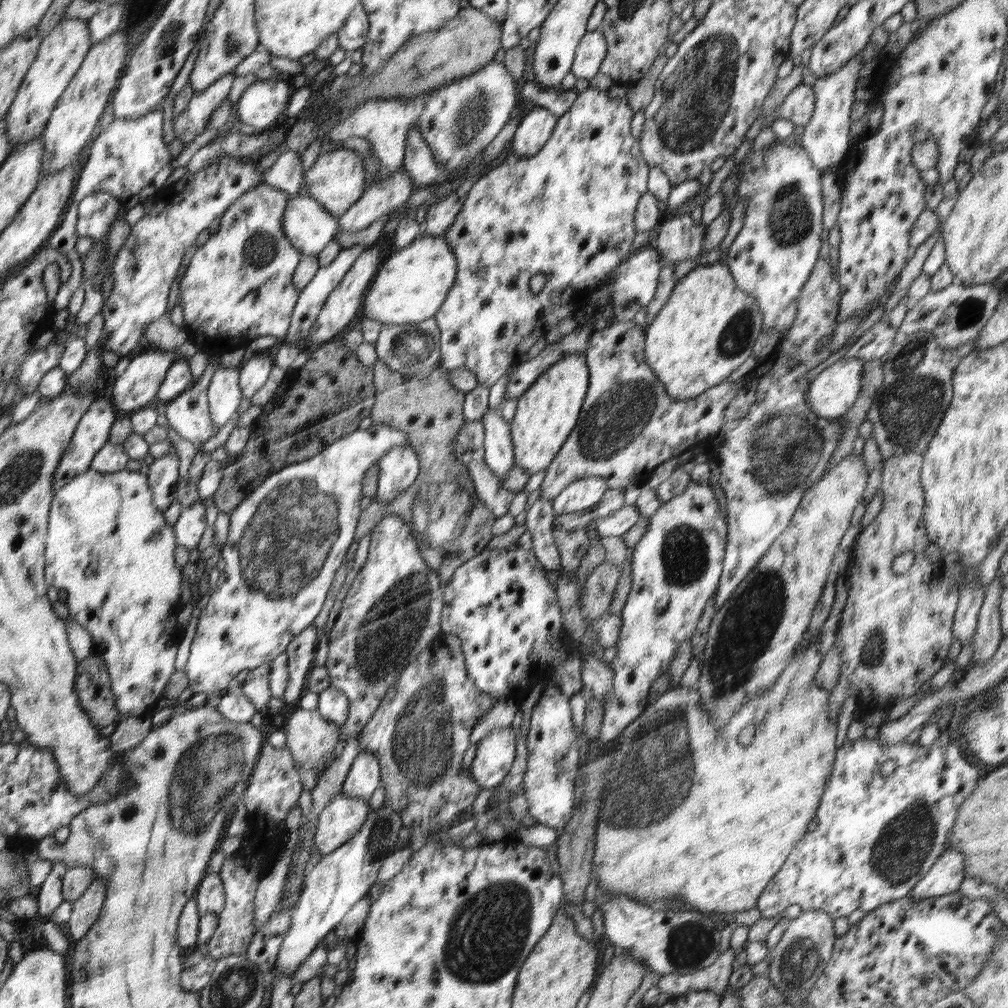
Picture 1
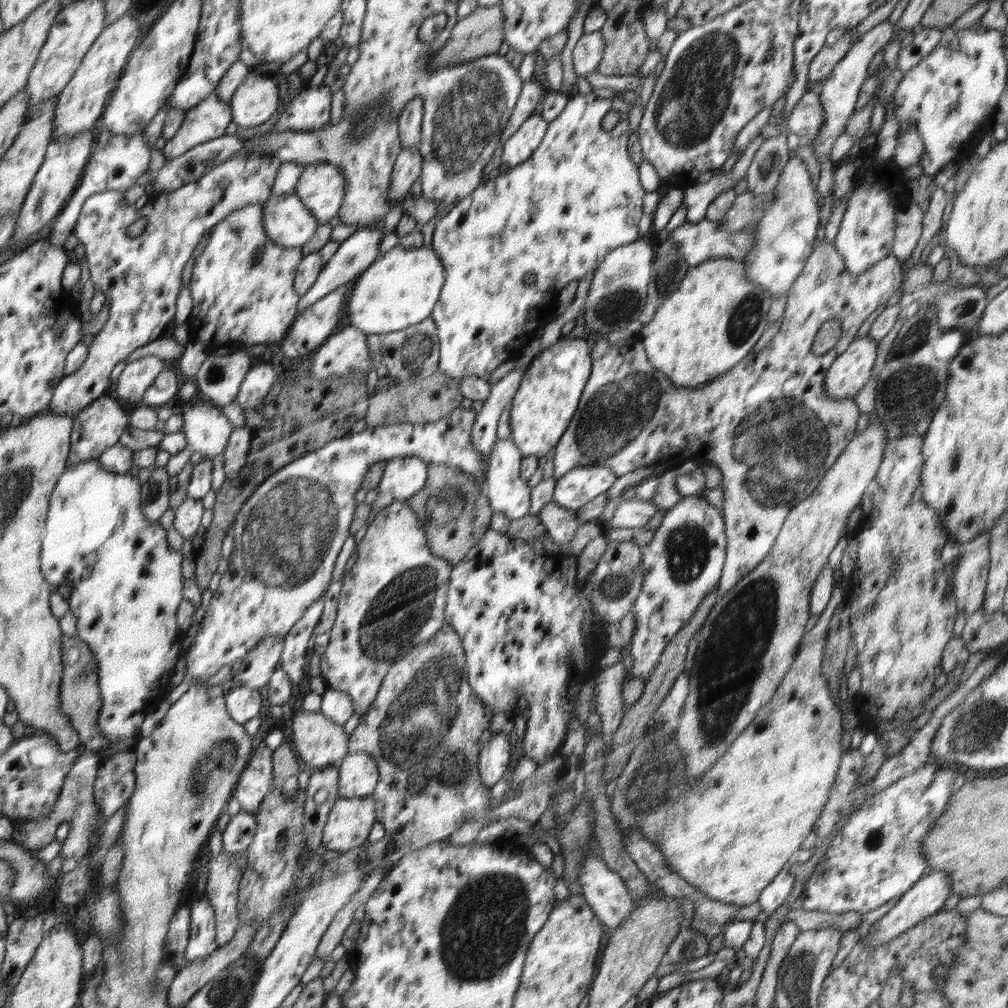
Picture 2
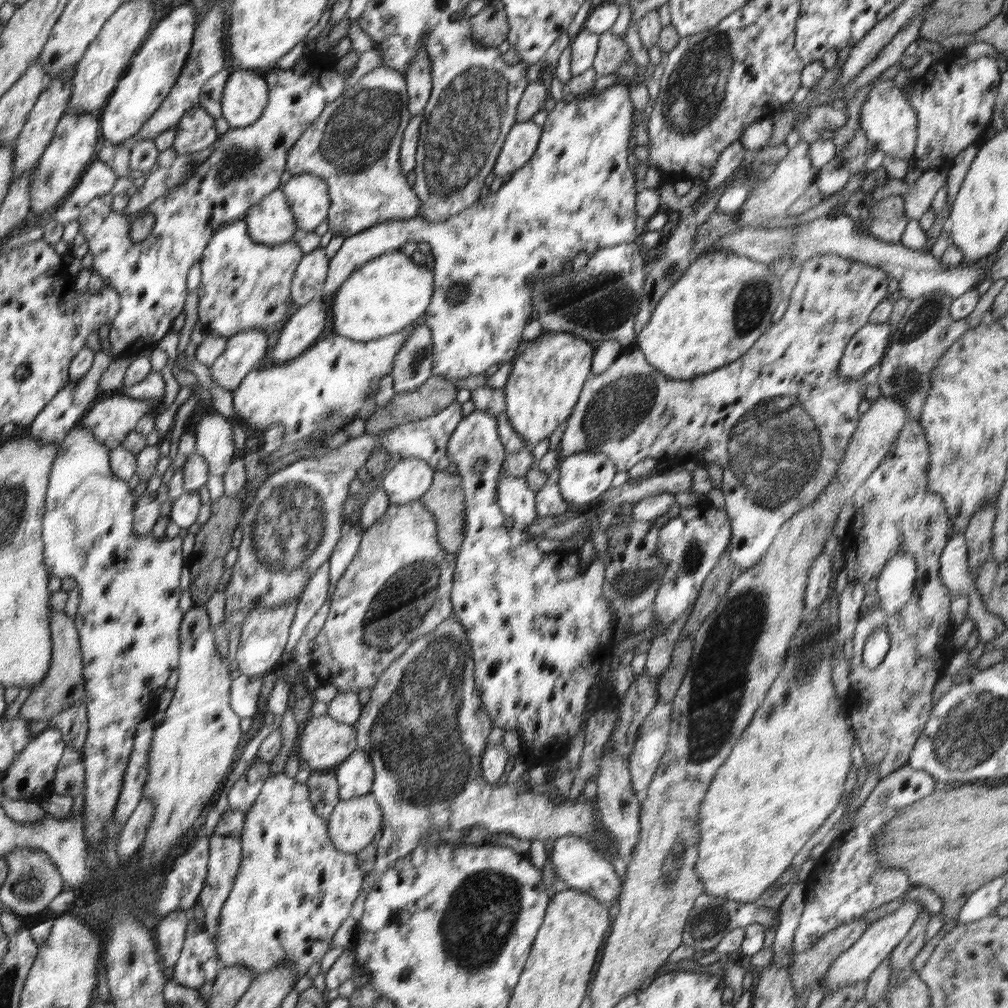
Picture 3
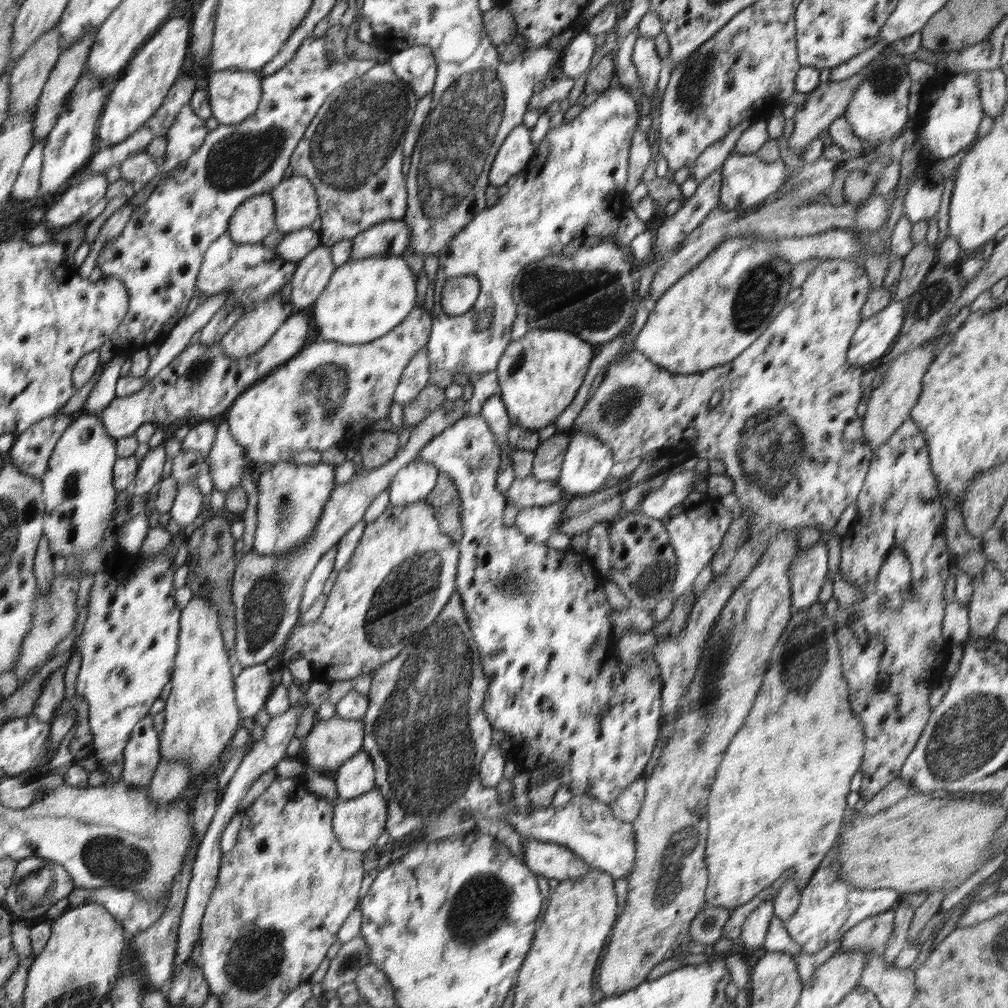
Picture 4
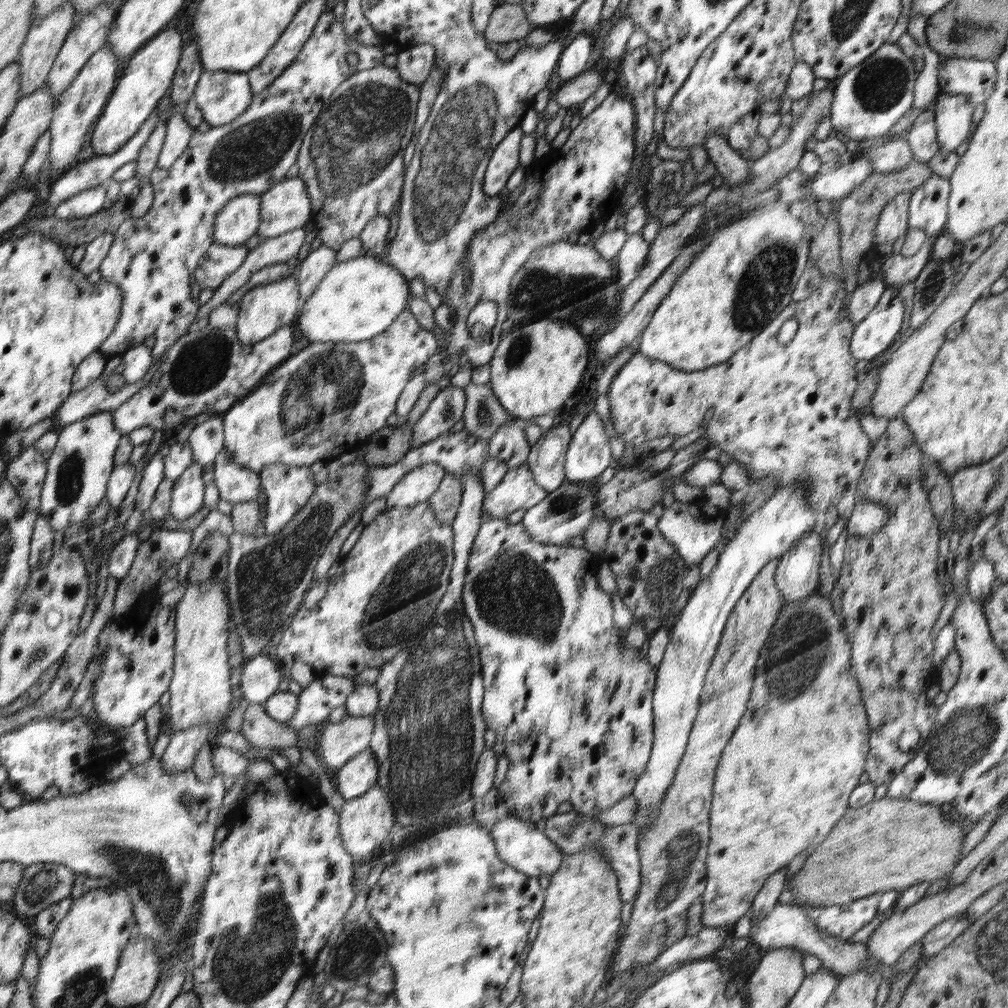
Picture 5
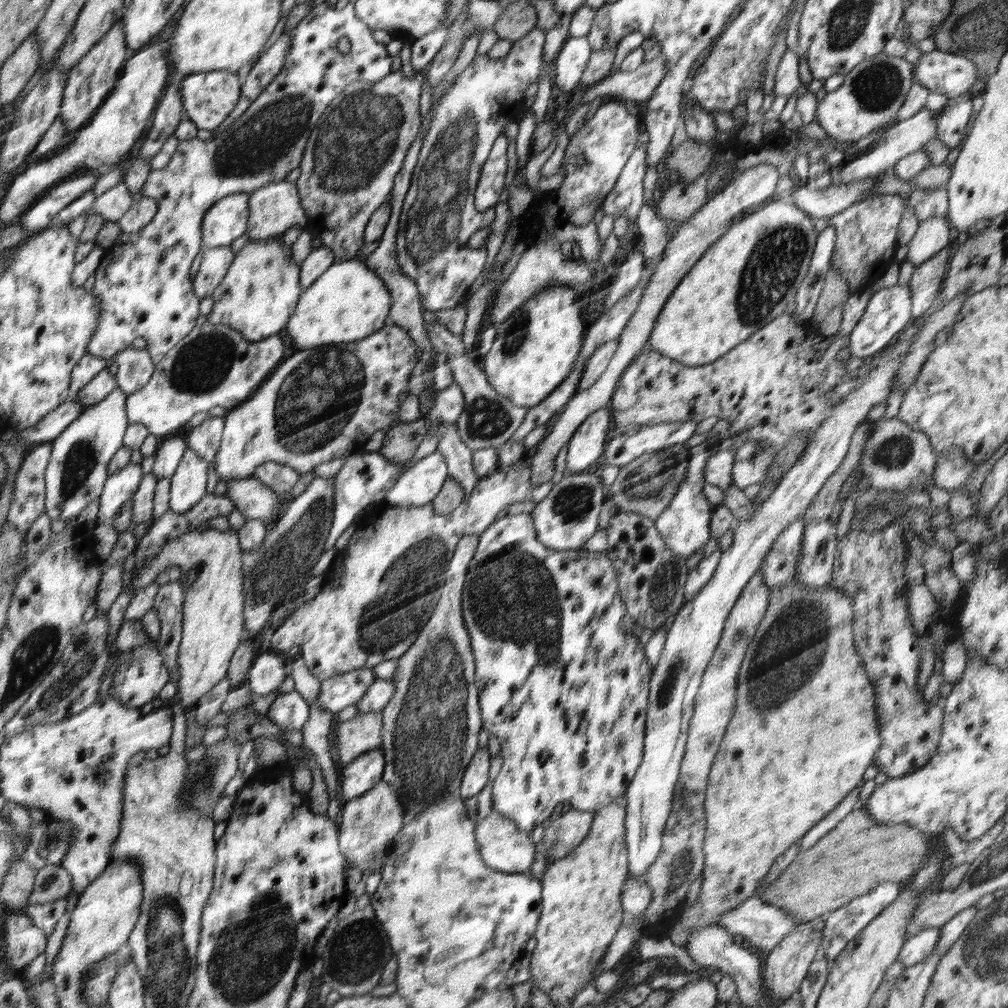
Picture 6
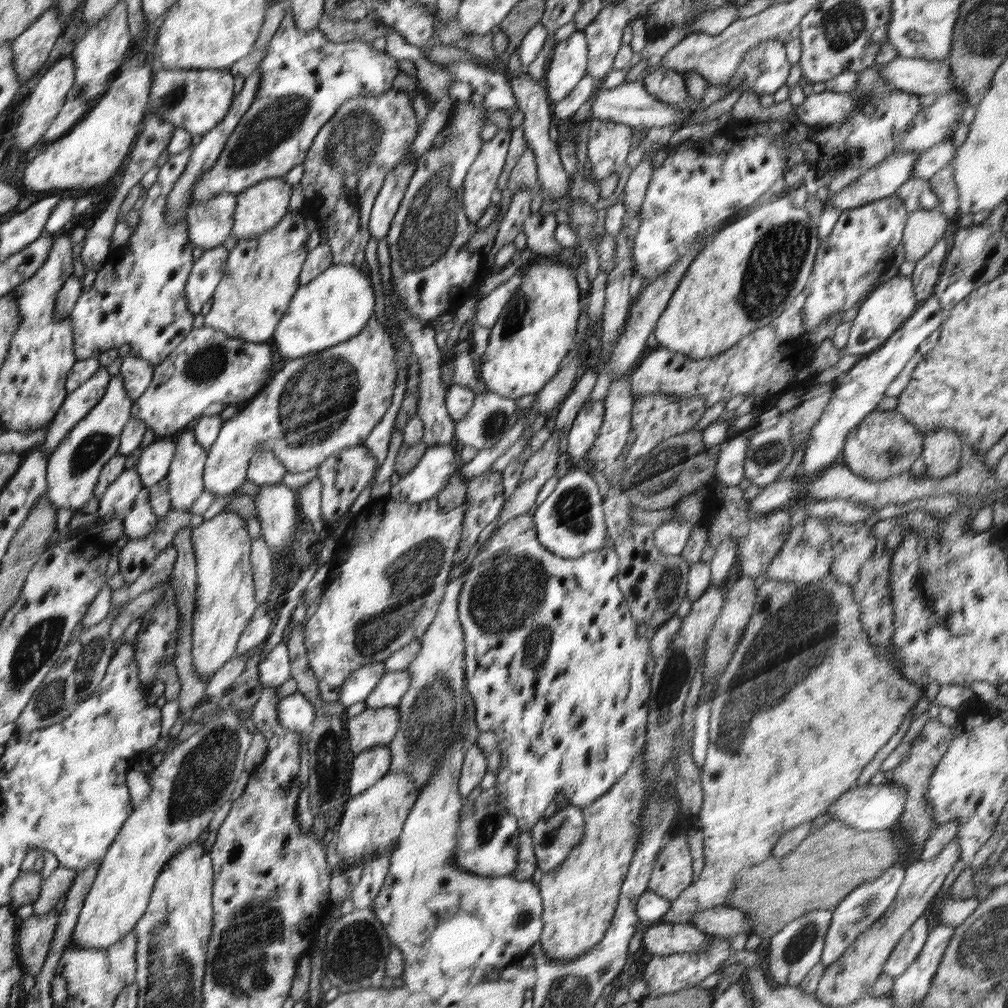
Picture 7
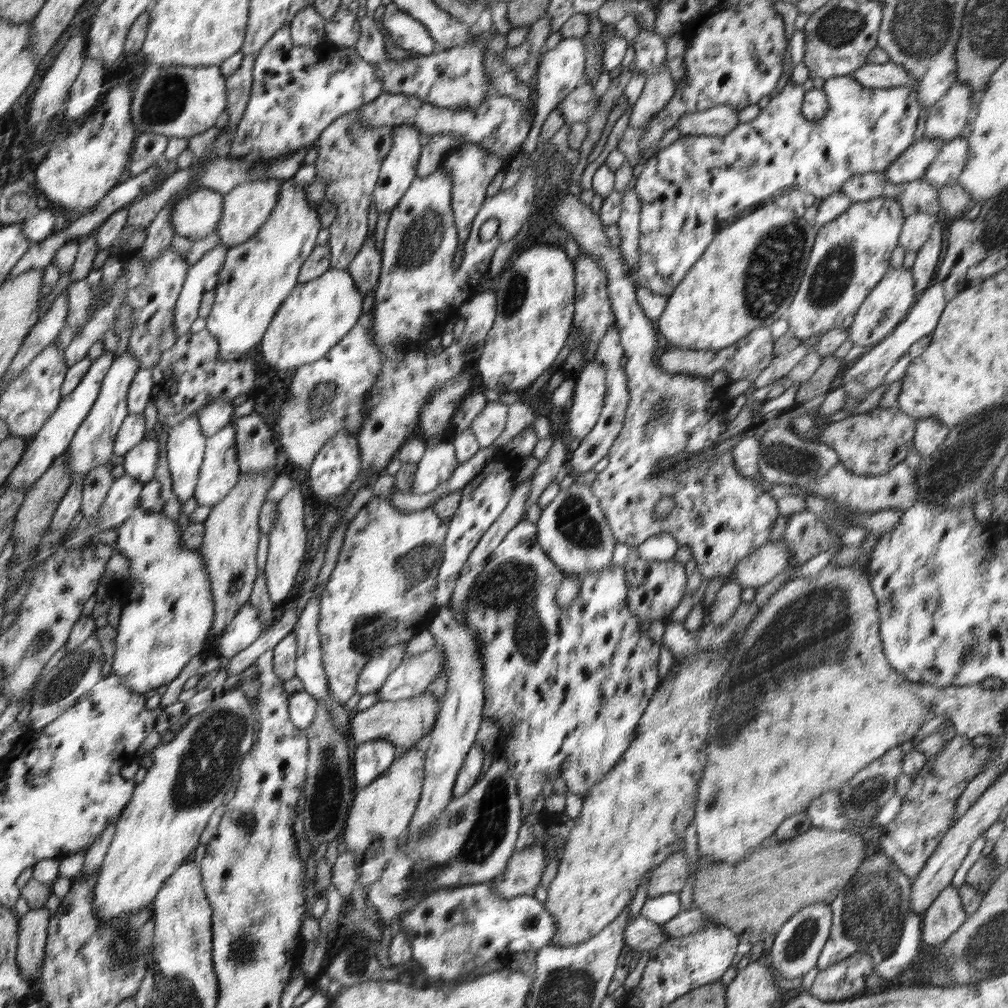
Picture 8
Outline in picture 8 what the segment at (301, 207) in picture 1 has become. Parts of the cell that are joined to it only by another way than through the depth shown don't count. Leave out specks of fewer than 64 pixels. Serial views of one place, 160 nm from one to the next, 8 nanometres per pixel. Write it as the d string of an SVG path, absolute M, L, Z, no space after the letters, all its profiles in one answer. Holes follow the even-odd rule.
M196 188L177 200L170 214L175 234L193 241L218 232L219 220L224 212L223 193L211 188Z

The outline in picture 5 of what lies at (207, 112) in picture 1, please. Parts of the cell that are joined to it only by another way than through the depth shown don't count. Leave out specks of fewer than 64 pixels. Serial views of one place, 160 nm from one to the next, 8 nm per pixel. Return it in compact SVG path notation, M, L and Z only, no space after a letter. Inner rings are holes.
M182 110L174 114L164 123L167 126L165 141L160 156L157 160L157 167L168 168L187 149L189 140L196 128L190 126L183 117Z

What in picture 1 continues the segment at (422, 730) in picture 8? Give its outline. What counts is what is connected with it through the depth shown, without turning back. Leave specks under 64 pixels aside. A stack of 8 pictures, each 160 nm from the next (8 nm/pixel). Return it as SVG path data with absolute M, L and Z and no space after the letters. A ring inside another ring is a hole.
M296 709L284 729L288 730L292 762L309 770L327 765L341 739L339 725L324 718L317 709Z

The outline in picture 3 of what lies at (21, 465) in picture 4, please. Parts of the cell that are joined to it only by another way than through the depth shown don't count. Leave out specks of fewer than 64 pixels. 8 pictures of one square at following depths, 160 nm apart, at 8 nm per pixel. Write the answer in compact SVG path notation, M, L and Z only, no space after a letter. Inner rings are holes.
M301 57L290 70L272 69L265 75L267 83L270 85L270 98L268 99L265 111L258 120L249 124L247 127L230 128L219 137L218 146L211 151L207 159L198 165L190 174L185 183L179 184L178 187L172 187L160 195L154 203L148 204L147 208L139 211L135 215L122 217L120 212L113 212L112 200L110 193L103 197L98 196L92 200L82 215L76 220L78 230L82 232L84 238L89 242L89 252L93 255L93 272L100 274L105 286L111 286L119 292L120 310L119 314L111 322L109 340L111 350L109 352L100 351L95 353L92 366L80 380L74 380L55 396L44 409L36 416L36 419L28 430L28 437L50 445L56 443L60 445L67 438L68 434L80 422L80 416L84 416L86 406L96 396L96 382L100 374L109 368L110 364L115 362L118 354L128 352L130 355L150 354L160 338L168 334L172 328L174 318L182 312L184 300L186 300L186 276L194 264L203 258L203 252L207 244L211 242L213 235L220 227L232 224L237 220L245 217L246 212L258 204L264 196L272 191L280 189L282 173L287 169L287 158L289 151L294 143L300 138L300 135L315 122L322 114L324 107L340 96L348 75L352 71L342 74L342 78L336 76L334 70L328 70L326 64L316 64L316 72L312 62L304 60ZM146 214L152 214L155 218L155 226L148 234L147 238L141 242L132 243L130 239L130 224L137 218L142 218Z

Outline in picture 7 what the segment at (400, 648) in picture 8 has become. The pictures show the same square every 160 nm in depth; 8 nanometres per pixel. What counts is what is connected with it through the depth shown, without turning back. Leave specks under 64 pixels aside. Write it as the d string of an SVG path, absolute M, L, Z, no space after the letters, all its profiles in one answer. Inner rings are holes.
M384 661L370 663L358 670L352 672L351 676L344 681L340 687L340 704L345 707L352 706L356 702L362 702L374 691L374 688L380 683L380 678L384 676L387 670L384 669Z

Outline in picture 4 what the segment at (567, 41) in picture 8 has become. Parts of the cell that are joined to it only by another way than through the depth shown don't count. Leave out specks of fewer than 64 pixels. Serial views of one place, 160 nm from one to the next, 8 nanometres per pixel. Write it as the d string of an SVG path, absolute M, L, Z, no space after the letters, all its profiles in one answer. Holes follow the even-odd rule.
M584 27L584 32L578 32L564 45L564 53L560 53L563 77L577 79L590 67L596 48L595 37L596 35L588 34Z

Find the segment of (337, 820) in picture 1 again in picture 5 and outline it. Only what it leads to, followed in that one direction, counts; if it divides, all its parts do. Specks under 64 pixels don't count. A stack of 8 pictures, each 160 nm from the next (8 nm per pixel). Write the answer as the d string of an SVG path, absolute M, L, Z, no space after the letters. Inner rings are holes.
M378 785L373 786L362 796L346 800L339 815L339 832L348 853L356 858L357 863L374 860L378 848L387 840L387 836L395 823L394 811L388 793Z

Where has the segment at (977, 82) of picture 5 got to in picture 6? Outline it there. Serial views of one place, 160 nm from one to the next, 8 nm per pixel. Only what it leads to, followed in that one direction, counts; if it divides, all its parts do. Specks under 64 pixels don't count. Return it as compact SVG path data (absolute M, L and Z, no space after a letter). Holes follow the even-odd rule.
M933 50L920 56L920 60L914 66L913 82L927 88L929 92L943 94L949 99L970 96L970 89L976 86L978 66L961 55Z

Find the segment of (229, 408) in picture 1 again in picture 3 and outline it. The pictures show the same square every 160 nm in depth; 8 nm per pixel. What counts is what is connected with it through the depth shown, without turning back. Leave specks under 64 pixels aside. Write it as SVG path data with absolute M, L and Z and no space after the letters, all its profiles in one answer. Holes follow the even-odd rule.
M258 327L228 337L224 352L209 366L212 367L212 380L226 390L236 390L268 351L268 338Z

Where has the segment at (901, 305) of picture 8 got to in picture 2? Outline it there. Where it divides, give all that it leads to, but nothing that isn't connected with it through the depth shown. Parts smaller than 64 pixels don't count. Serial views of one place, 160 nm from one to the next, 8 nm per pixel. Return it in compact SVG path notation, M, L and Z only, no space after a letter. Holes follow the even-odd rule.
M870 335L855 338L823 378L828 396L832 400L854 399L872 377L876 355L877 342Z

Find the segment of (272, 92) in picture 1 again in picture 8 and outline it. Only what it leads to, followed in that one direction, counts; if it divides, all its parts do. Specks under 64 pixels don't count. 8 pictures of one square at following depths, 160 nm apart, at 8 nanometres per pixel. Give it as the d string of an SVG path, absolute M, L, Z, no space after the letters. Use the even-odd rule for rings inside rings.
M148 66L138 82L134 83L132 120L135 120L136 138L141 134L163 134L168 137L190 138L209 130L227 108L227 84L220 66L192 68L192 66Z

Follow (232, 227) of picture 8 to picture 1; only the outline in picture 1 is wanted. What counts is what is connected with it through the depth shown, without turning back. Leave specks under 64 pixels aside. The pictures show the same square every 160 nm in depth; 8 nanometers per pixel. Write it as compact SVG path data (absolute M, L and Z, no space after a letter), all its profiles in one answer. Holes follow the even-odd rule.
M334 149L321 152L312 167L303 175L307 186L307 193L320 202L324 209L328 210L334 217L344 215L356 201L362 196L366 186L364 184L365 170L363 159L352 149Z

